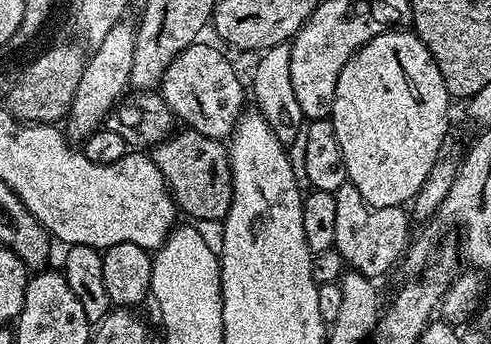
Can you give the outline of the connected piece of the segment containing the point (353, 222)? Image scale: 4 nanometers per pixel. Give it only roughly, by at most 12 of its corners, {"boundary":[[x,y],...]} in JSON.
{"boundary":[[352,183],[337,201],[339,250],[378,280],[413,235],[403,207],[370,207]]}

